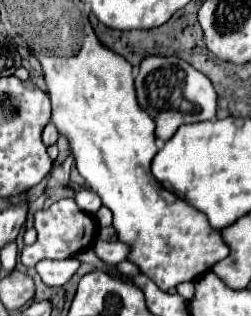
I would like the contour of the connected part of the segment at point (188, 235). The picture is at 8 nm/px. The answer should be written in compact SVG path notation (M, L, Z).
M91 24L83 34L83 46L73 56L53 56L53 54L37 54L43 64L45 82L49 86L49 96L53 104L51 122L57 126L61 134L69 138L71 152L77 162L79 174L85 178L87 186L101 198L103 206L113 212L113 228L117 232L119 242L129 246L127 260L133 262L141 274L149 276L163 292L175 288L181 282L195 282L203 274L207 274L219 260L223 260L229 252L227 244L223 244L223 236L219 230L213 230L207 224L207 218L191 208L185 200L179 200L175 194L163 190L159 182L151 174L151 160L157 154L155 144L155 122L137 102L135 84L131 64L105 48Z

